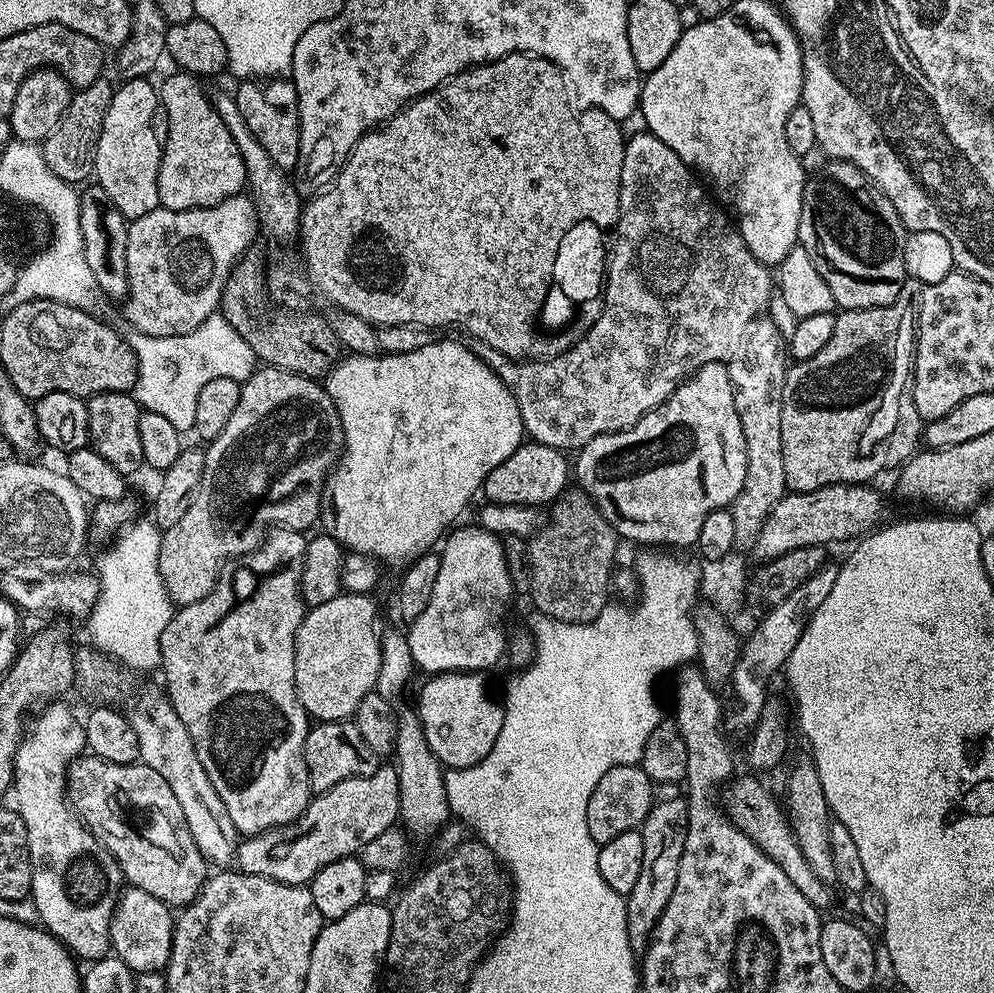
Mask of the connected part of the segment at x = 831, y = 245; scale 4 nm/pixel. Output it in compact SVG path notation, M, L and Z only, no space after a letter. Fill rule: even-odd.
M848 160L827 161L825 168L809 175L804 181L802 194L802 218L800 219L800 239L798 243L810 254L818 274L826 278L830 294L834 294L836 308L840 310L862 310L890 306L902 290L904 281L909 279L906 270L906 229L898 210L886 198L872 179L856 164Z

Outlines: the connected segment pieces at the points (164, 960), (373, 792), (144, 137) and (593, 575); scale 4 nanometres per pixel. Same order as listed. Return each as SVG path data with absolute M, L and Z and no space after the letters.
M125 887L116 901L116 911L110 922L111 951L135 974L160 972L168 966L173 927L174 916L169 905L154 898L154 894L146 894L146 890Z
M382 766L369 776L338 782L330 790L313 795L304 813L291 824L241 839L234 864L246 874L274 878L283 884L311 885L314 874L330 862L359 853L382 830L393 827L400 815L400 787L395 767Z
M128 78L112 93L110 110L102 122L102 134L96 151L95 183L110 194L110 199L128 221L142 218L160 207L158 170L164 153L162 132L156 129L156 119L162 116L157 85L148 78Z
M578 488L567 489L563 495L553 501L551 508L550 522L545 521L528 544L528 561L531 562L529 597L532 596L538 608L536 610L541 615L572 623L594 621L610 602L608 594L610 595L611 577L620 538L608 520L597 510L596 504L589 499L587 493Z

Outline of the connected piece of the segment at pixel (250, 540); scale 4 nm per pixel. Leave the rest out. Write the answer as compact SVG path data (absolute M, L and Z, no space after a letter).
M257 367L253 375L241 383L238 407L230 422L226 422L226 430L207 445L202 482L186 514L182 514L182 519L174 522L174 526L163 529L158 570L173 605L193 604L198 598L206 598L206 594L214 590L225 564L259 548L273 529L293 528L296 532L304 532L315 520L317 523L321 519L320 498L324 494L324 484L343 450L340 415L320 380L281 368Z

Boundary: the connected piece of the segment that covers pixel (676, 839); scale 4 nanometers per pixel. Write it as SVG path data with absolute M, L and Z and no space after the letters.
M683 797L657 801L641 824L639 833L643 838L641 873L638 874L636 885L625 897L627 938L630 940L632 951L636 954L643 953L647 948L654 926L674 894L675 883L678 882L679 863L688 833L687 801Z

